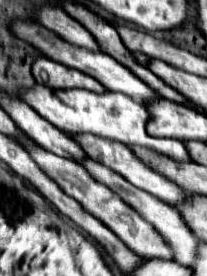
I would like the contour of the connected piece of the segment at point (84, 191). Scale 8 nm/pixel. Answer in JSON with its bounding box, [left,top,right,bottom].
[24,143,174,259]

